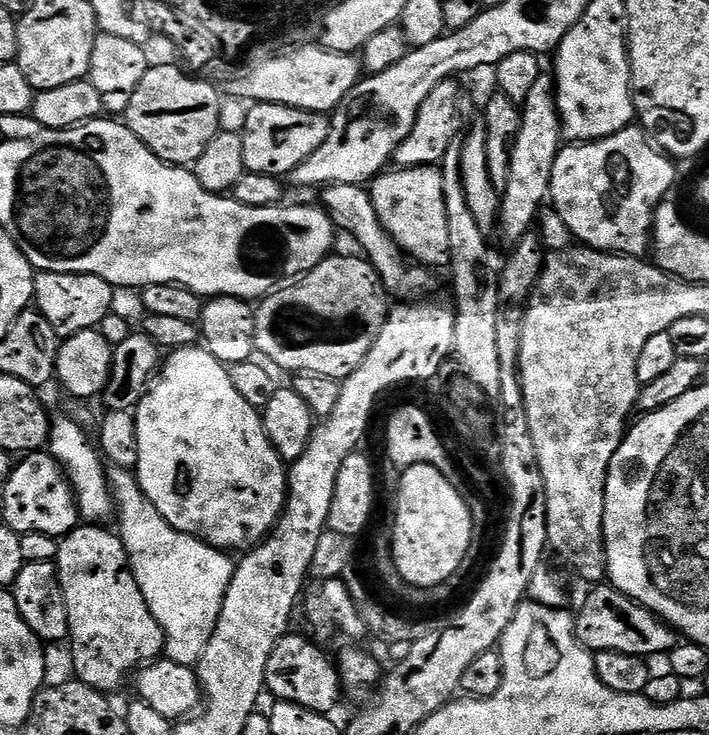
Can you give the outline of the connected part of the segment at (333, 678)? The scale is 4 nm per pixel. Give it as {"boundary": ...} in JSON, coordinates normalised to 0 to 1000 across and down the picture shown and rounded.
{"boundary":[[[416,863],[398,867],[386,879],[381,901],[375,901],[372,933],[379,943],[389,946],[391,954],[402,952],[432,966],[458,971],[472,970],[474,956],[482,943],[482,927],[470,894],[467,898],[443,872]]]}

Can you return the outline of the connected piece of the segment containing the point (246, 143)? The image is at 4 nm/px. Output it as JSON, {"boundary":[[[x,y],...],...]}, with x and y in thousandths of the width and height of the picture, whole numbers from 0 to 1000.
{"boundary":[[[357,140],[339,180],[346,230],[358,237],[405,241],[432,215],[437,215],[460,193],[464,159],[454,152],[410,147],[406,143]]]}

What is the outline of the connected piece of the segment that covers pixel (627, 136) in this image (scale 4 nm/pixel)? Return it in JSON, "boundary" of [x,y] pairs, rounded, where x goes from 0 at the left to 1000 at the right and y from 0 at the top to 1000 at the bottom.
{"boundary":[[[901,171],[883,173],[848,190],[803,195],[791,200],[790,208],[781,215],[781,231],[773,254],[777,282],[793,291],[793,302],[804,307],[808,322],[819,333],[870,348],[913,350],[925,283],[941,268],[937,265],[953,245],[953,229],[948,223],[952,223],[949,214],[932,205]]]}

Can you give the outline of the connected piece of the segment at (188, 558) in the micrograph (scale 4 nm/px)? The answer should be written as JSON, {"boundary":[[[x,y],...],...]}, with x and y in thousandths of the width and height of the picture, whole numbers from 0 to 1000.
{"boundary":[[[154,635],[151,645],[166,702],[169,697],[166,728],[175,739],[189,786],[206,814],[206,824],[212,824],[219,844],[230,853],[233,891],[252,905],[275,907],[300,865],[322,801],[323,780],[316,780],[315,770],[305,767],[312,752],[278,729],[245,721],[245,716],[217,694],[217,683],[206,678],[190,641]]]}

